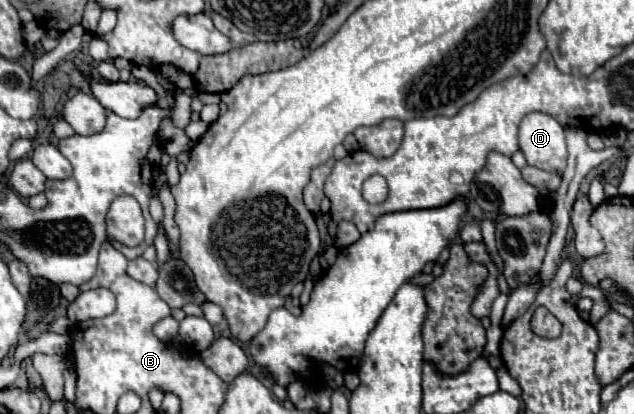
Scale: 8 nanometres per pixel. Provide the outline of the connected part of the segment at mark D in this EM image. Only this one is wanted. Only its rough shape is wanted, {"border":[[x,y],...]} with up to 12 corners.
{"border":[[530,112],[518,132],[530,166],[562,174],[564,126]]}

